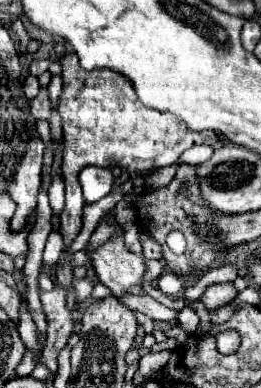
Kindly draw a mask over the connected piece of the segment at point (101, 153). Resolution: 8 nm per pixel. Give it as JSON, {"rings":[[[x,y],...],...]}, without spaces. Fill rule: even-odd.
{"rings":[[[65,54],[63,64],[63,92],[59,98],[59,114],[63,118],[63,178],[65,178],[65,208],[61,212],[61,236],[65,248],[75,240],[81,230],[81,212],[85,206],[82,189],[78,182],[79,170],[83,166],[119,166],[131,174],[135,186],[143,186],[145,178],[141,172],[171,166],[179,156],[195,144],[217,144],[215,132],[193,132],[179,118],[161,114],[145,108],[131,82],[113,70],[91,70],[85,72],[79,66],[75,54]]]}

